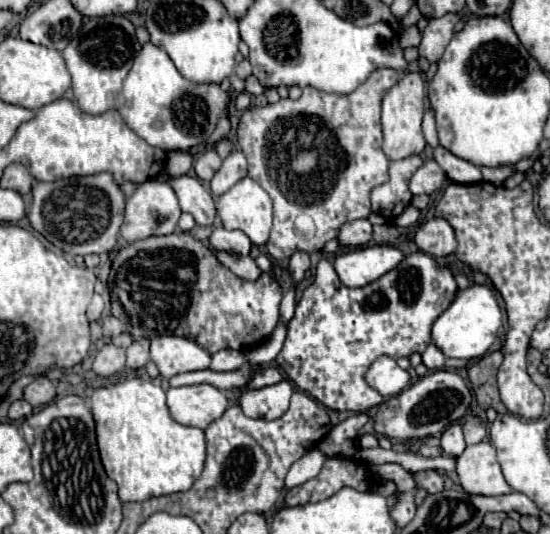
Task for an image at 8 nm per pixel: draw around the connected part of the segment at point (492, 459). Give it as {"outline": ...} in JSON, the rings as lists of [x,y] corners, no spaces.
{"outline":[[[489,441],[465,447],[457,457],[457,475],[461,487],[471,495],[505,495],[511,491]]]}

